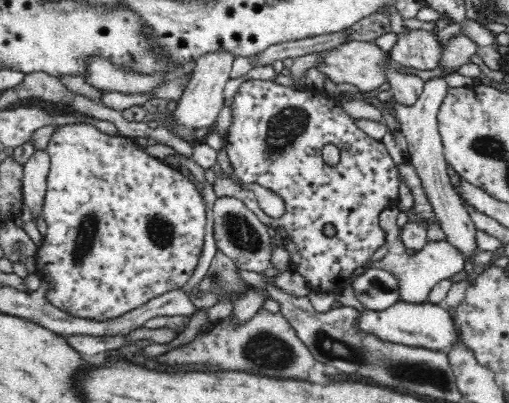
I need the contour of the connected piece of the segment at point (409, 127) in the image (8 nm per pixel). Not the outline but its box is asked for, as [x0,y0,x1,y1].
[326,78,481,262]

